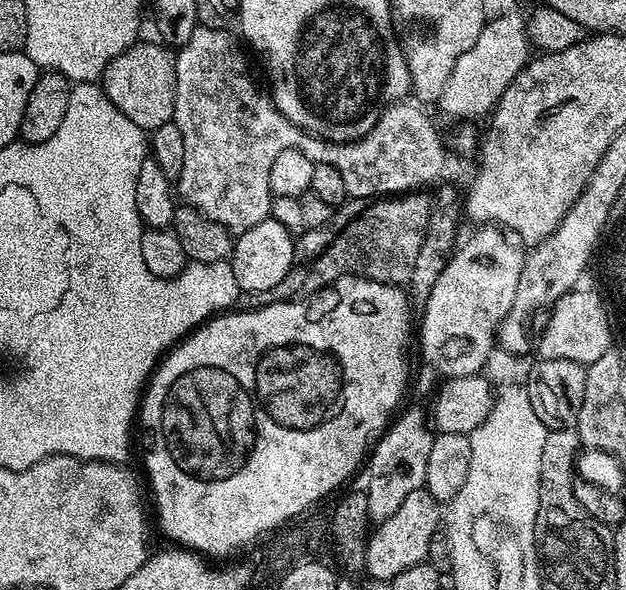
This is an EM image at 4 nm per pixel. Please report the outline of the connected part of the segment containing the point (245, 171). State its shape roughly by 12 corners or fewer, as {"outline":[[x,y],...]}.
{"outline":[[226,28],[176,52],[180,202],[240,233],[270,218],[275,157],[343,175],[249,76]]}

